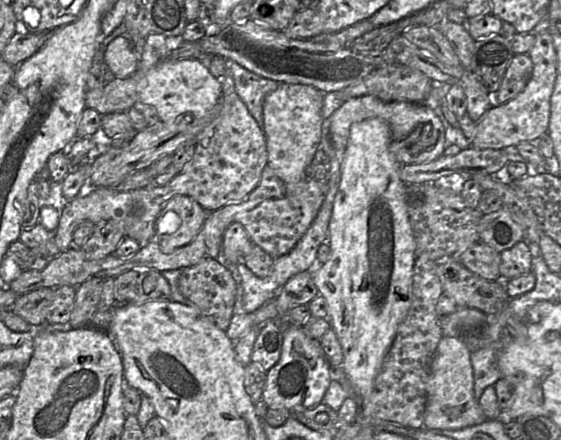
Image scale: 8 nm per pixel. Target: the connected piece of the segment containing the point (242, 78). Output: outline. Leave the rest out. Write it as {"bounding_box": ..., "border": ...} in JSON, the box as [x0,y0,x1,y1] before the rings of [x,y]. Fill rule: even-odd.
{"bounding_box":[227,60,279,128],"border":[[[227,60],[227,66],[234,80],[236,94],[245,104],[258,126],[263,128],[264,99],[278,87],[279,82],[255,74],[236,61]]]}

